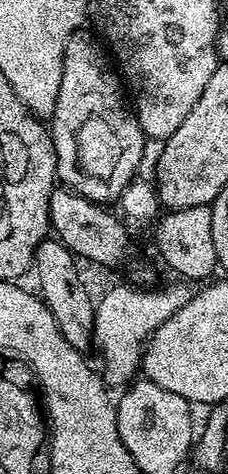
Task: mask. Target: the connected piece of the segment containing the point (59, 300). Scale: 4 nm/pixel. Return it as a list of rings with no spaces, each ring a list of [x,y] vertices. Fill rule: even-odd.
[[[47,237],[38,245],[37,252],[33,258],[32,270],[37,271],[37,283],[41,286],[39,290],[39,298],[47,304],[51,309],[51,317],[55,317],[55,325],[59,325],[59,333],[63,333],[63,337],[67,337],[67,341],[75,350],[82,353],[88,352],[88,347],[94,346],[93,330],[95,329],[95,295],[85,288],[85,283],[81,280],[81,275],[77,272],[78,256],[67,249],[67,245],[63,245],[61,240],[56,237]]]

